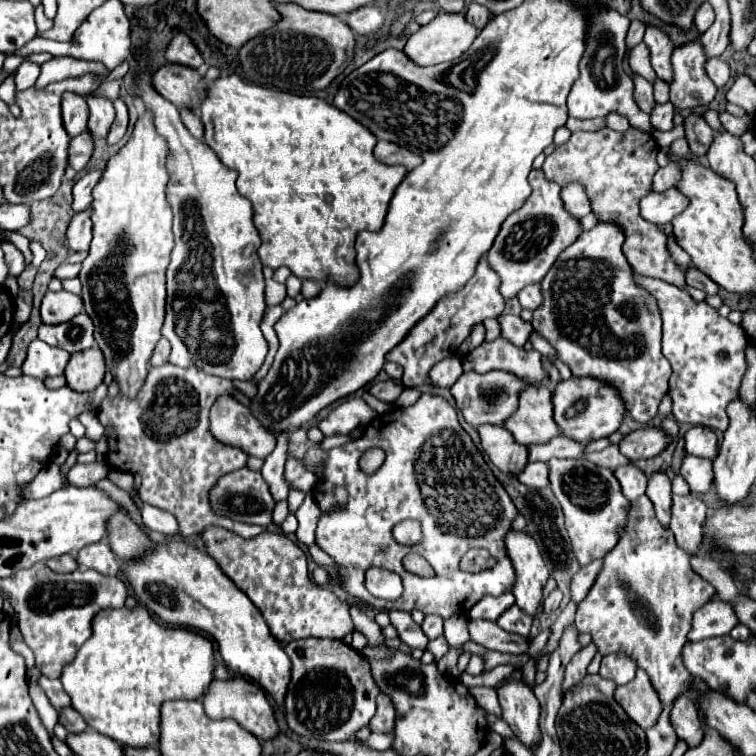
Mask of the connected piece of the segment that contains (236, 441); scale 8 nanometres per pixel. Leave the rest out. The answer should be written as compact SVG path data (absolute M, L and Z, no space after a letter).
M231 396L213 404L209 420L213 438L225 442L227 446L237 446L249 456L267 458L275 448L273 434L263 430L263 426L257 424L257 418L249 414L249 408Z

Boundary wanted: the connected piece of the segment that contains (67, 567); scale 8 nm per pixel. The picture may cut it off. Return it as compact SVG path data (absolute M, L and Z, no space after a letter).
M65 554L65 556L61 556L61 558L49 560L47 566L49 566L51 570L57 570L57 572L73 572L73 570L79 568L77 560L75 560L73 556L69 556L69 554Z

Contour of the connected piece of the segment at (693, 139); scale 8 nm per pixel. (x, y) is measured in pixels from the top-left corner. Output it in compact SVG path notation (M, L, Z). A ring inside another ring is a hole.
M691 112L687 118L685 118L685 138L689 142L689 148L693 154L697 154L699 158L707 154L709 150L709 144L713 142L713 130L711 126L703 120L701 114L695 114Z

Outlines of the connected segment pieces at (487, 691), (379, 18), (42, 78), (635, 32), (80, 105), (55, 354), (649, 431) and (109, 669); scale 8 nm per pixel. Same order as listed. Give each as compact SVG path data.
M469 688L469 692L471 692L471 696L475 698L479 706L501 718L502 710L499 705L497 692L493 688Z
M363 6L355 10L353 14L347 14L347 24L353 28L353 32L363 36L373 36L385 22L385 16L375 6Z
M51 58L49 62L45 62L41 66L41 74L39 74L35 86L43 88L49 82L59 82L59 80L73 78L73 76L83 76L87 72L95 72L97 76L101 76L101 80L105 80L109 74L97 62L85 62L85 60L75 60L75 58Z
M633 20L631 23L638 23L639 26L641 26L641 30L638 28L630 28L628 31L628 34L626 36L626 48L631 48L633 49L637 44L639 44L643 40L644 32L643 28L645 28L645 25L638 21L638 20Z
M65 92L63 94L63 124L69 136L73 138L81 134L87 126L87 120L89 120L89 110L87 110L85 98L73 92Z
M33 340L27 352L27 360L23 362L23 374L35 376L35 378L49 378L49 376L61 376L67 366L69 354L61 348L47 346L41 340Z
M645 426L641 430L635 430L627 434L619 442L619 450L629 458L629 460L639 460L639 458L653 458L661 454L673 438L661 428L661 426Z
M135 606L133 610L117 608L117 610L103 610L93 620L93 636L85 642L77 654L77 658L63 668L61 682L65 692L69 692L73 700L73 708L85 718L85 722L125 744L125 746L151 746L159 742L159 726L161 726L161 704L165 700L197 700L205 694L207 686L213 682L215 670L215 656L213 656L213 642L193 630L187 628L173 628L155 622L145 606Z

